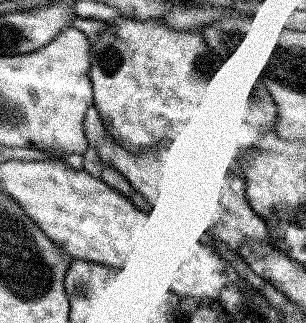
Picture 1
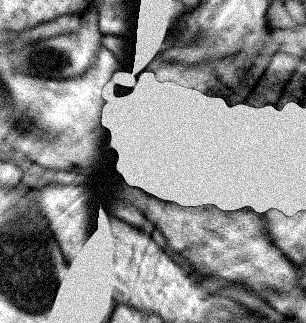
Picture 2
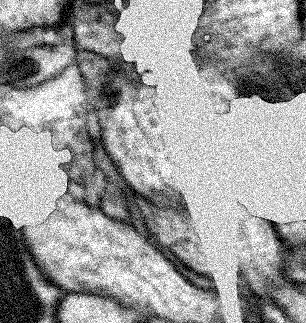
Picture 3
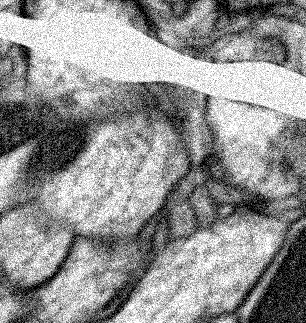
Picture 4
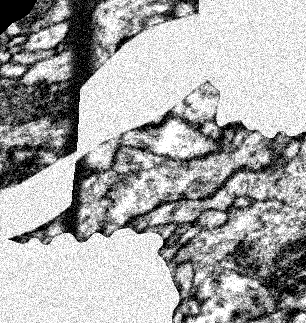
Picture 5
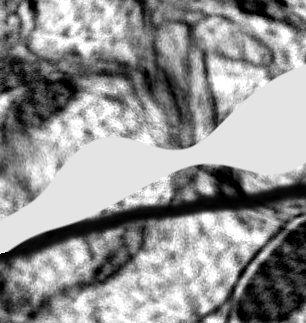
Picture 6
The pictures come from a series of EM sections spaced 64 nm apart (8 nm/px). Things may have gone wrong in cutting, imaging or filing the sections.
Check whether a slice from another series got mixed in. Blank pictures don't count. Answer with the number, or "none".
5

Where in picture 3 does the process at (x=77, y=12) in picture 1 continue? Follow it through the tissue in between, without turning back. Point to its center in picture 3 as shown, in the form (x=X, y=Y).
(x=113, y=43)

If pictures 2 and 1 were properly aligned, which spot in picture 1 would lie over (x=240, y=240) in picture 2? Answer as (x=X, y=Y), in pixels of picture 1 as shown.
(x=237, y=209)

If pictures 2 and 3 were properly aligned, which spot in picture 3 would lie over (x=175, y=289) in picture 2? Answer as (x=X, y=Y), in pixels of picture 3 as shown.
(x=169, y=284)

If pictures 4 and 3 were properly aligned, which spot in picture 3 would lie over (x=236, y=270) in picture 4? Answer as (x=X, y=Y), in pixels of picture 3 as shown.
(x=62, y=249)

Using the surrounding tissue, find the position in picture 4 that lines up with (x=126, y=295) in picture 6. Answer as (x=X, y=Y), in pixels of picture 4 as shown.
(x=137, y=317)

